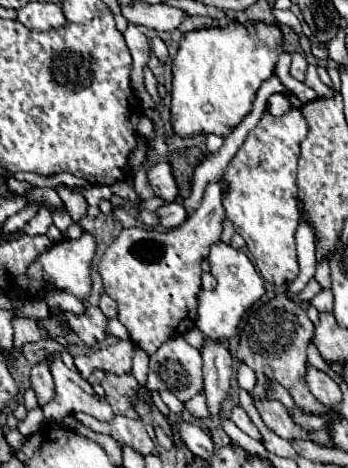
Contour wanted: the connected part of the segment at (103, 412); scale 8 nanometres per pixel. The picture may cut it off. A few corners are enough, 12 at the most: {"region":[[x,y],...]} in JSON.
{"region":[[51,356],[57,396],[41,406],[47,422],[73,412],[115,418],[91,384]]}

